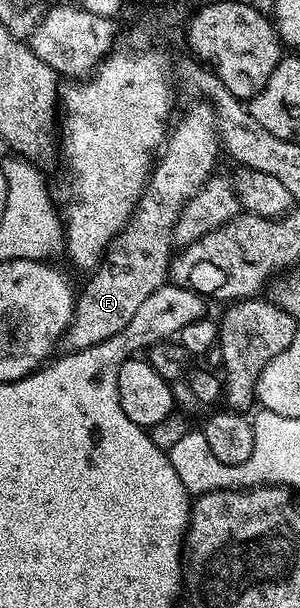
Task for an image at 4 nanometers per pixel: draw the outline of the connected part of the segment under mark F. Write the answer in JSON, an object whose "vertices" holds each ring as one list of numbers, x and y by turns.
{"vertices":[[204,100,197,101,177,122,174,130,169,131,128,225,112,241,100,267,91,273,92,281,85,286,84,293,79,293,72,321,63,335,71,351,106,342,121,332,126,322,130,322,130,318,134,318,134,313,142,307,142,301,166,283,168,266,174,255,174,222,178,222,182,206,186,206,186,202,202,190,206,181,212,179,218,154,220,143,212,105]]}

